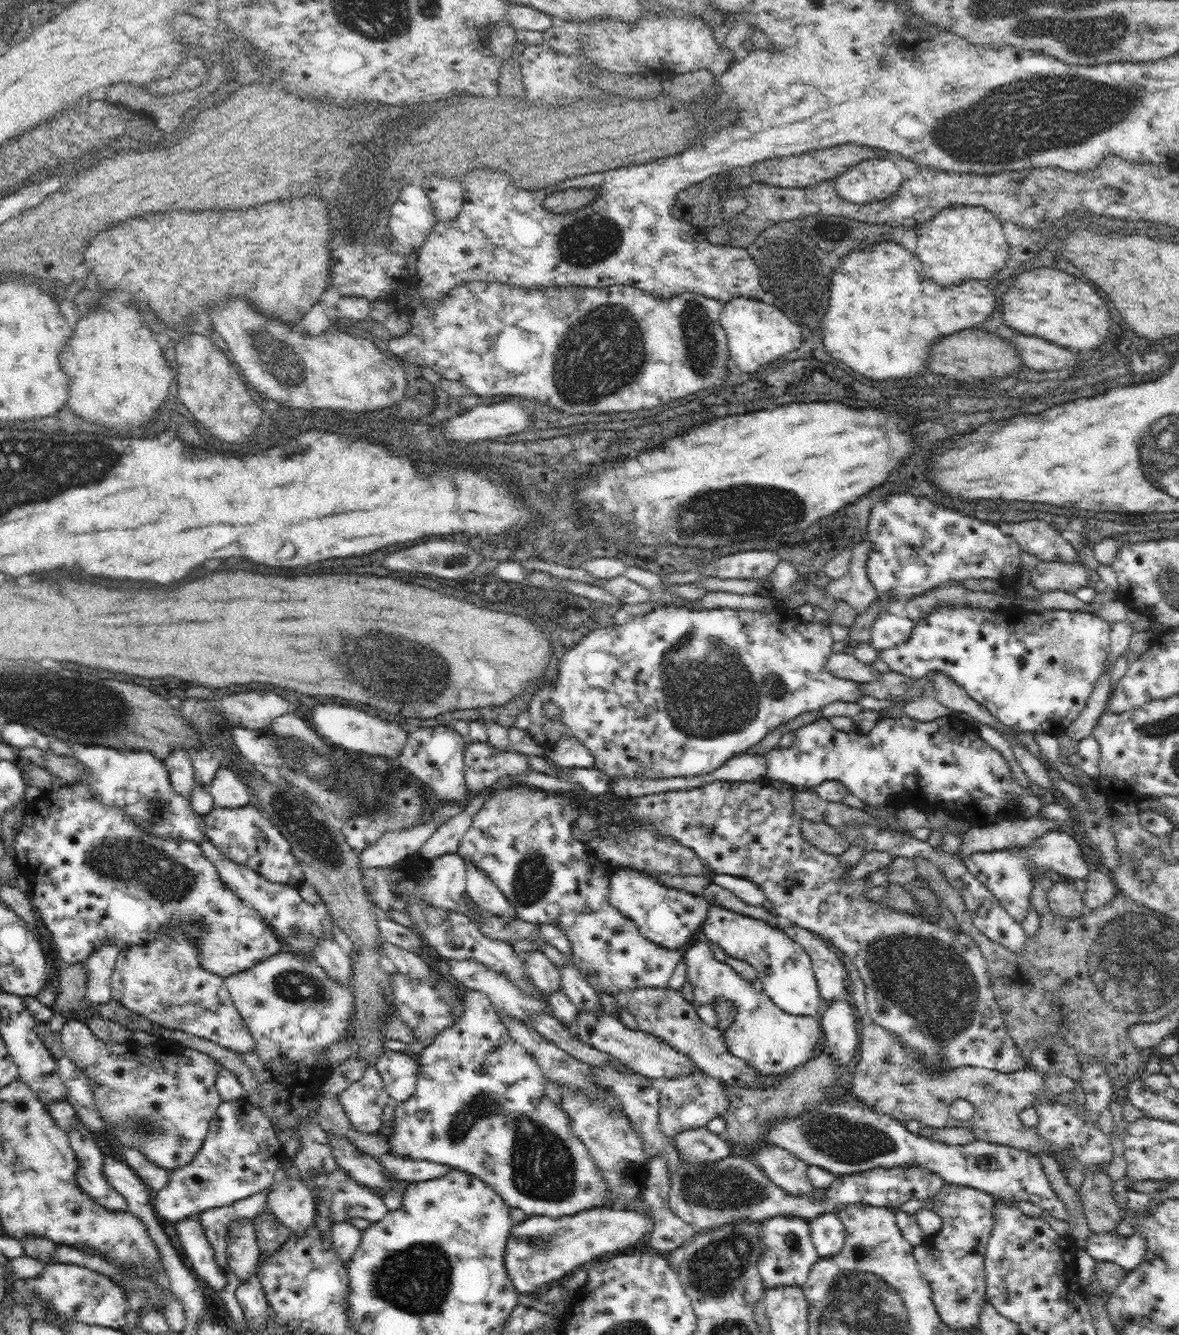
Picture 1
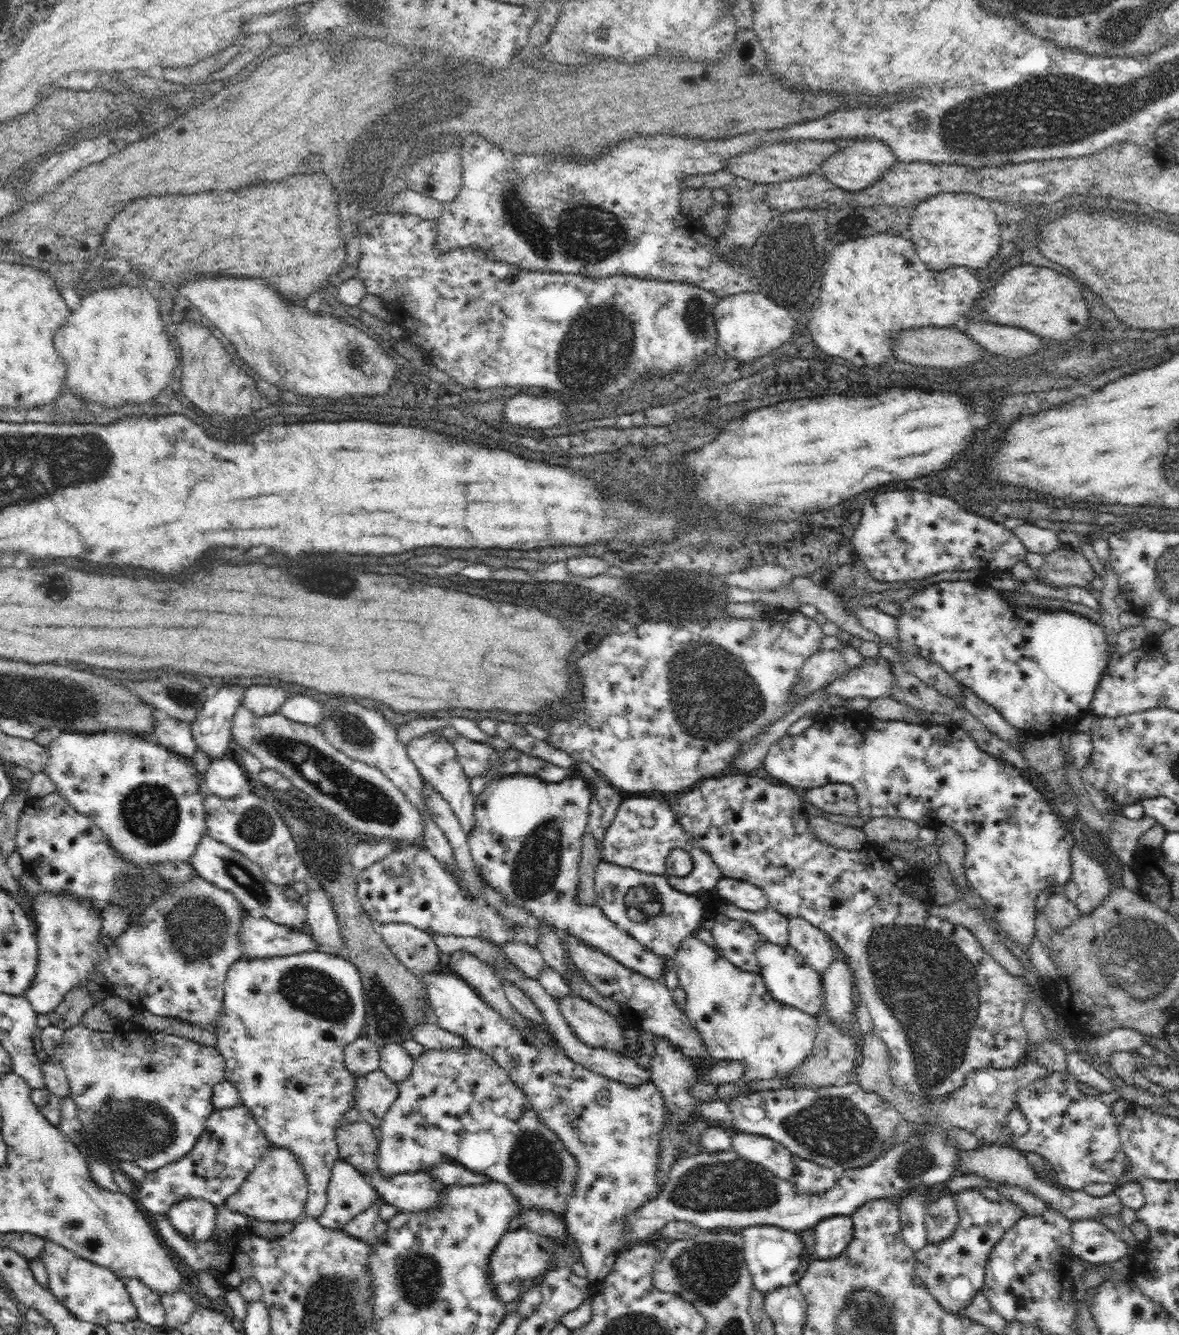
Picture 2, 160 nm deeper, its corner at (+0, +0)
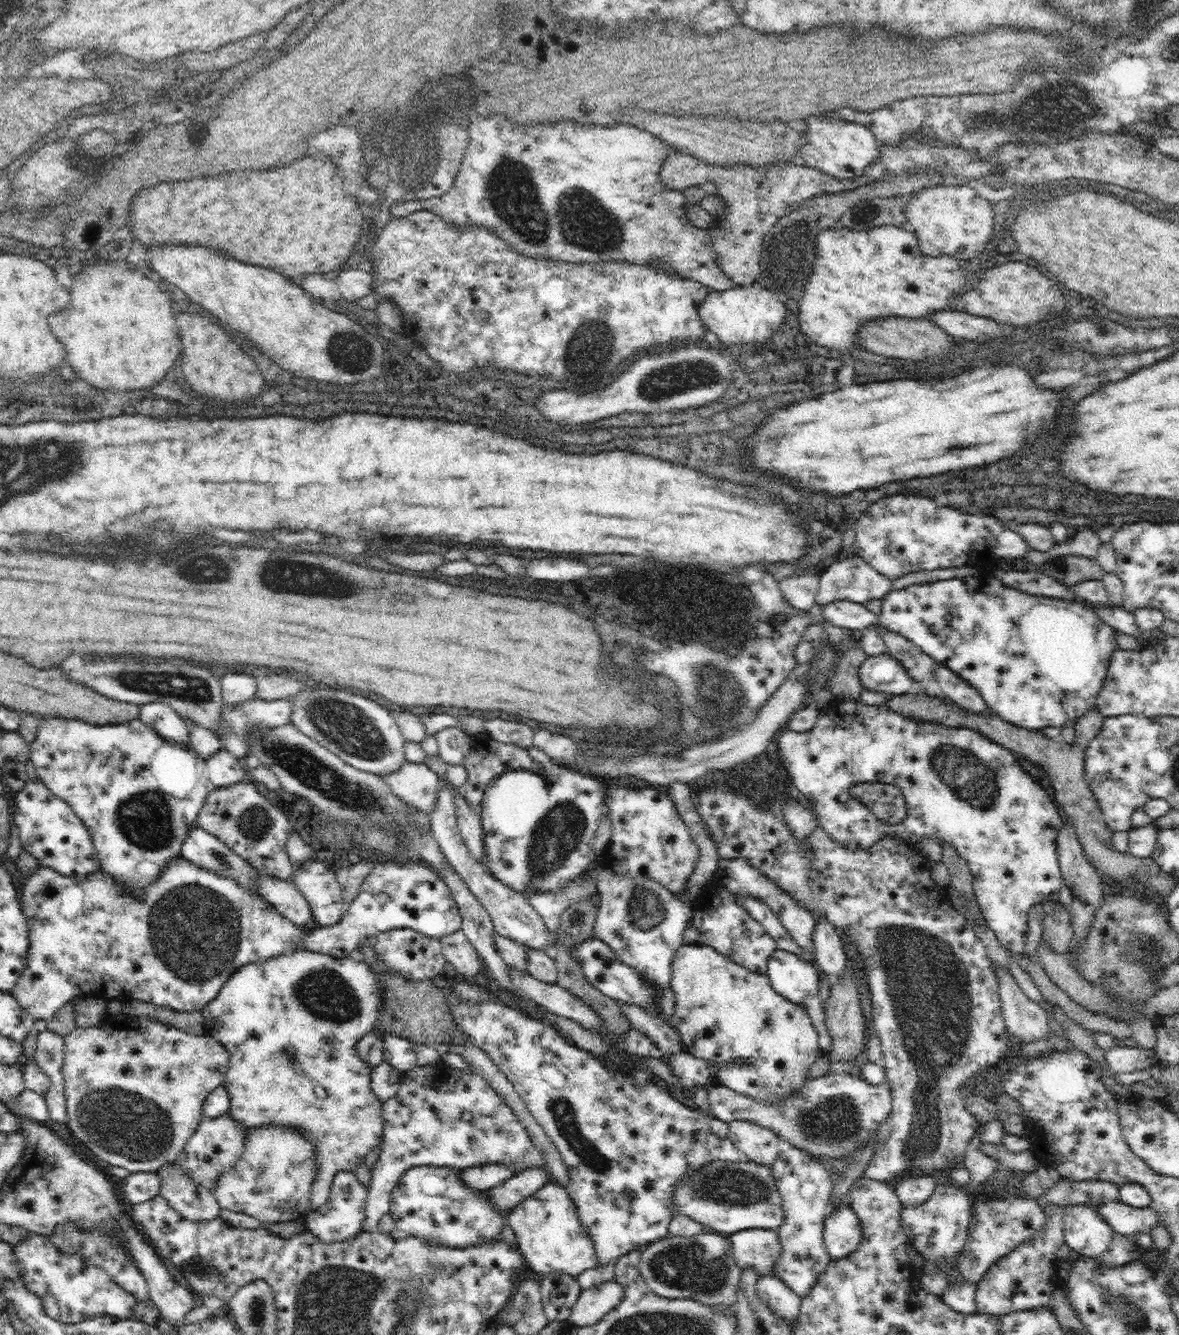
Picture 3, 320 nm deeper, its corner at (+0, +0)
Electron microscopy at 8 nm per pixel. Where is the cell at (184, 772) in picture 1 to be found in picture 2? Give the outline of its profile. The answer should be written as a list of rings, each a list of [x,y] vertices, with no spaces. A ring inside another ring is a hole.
[[[162,711],[154,712],[155,725],[153,736],[161,745],[178,755],[193,757],[197,749],[196,741],[192,738],[190,723],[188,721],[170,718]]]

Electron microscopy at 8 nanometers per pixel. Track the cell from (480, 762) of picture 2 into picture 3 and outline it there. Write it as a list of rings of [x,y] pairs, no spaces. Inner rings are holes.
[[[448,727],[436,734],[436,742],[438,743],[438,756],[444,762],[461,765],[463,760],[467,759],[471,736],[462,727]]]

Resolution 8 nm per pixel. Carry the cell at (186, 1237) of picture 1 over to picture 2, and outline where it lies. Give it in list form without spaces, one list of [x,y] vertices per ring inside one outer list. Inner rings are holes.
[[[188,1196],[176,1201],[167,1215],[180,1235],[199,1243],[213,1236],[217,1212],[218,1207],[212,1203]]]

